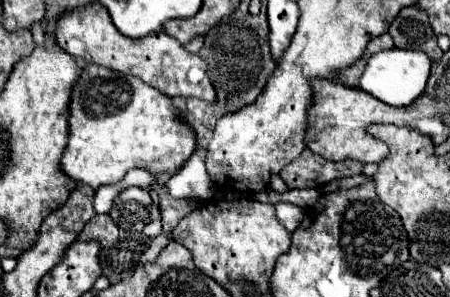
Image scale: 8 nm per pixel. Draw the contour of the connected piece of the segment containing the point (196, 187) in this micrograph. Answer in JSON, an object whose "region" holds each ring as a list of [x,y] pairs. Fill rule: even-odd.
{"region":[[[198,147],[192,157],[182,165],[182,169],[172,175],[172,179],[166,183],[170,189],[170,195],[176,199],[210,199],[212,197],[212,183],[206,173],[206,147]]]}

